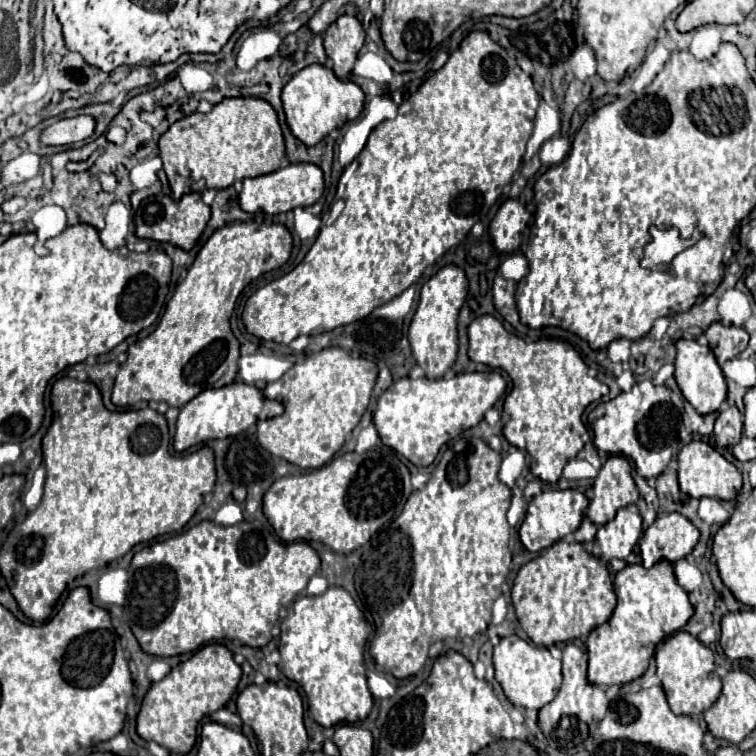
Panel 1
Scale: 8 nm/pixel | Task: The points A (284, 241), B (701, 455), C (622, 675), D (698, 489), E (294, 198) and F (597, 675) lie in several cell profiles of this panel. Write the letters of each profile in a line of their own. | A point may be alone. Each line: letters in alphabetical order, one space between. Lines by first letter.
A
B D
C F
E

